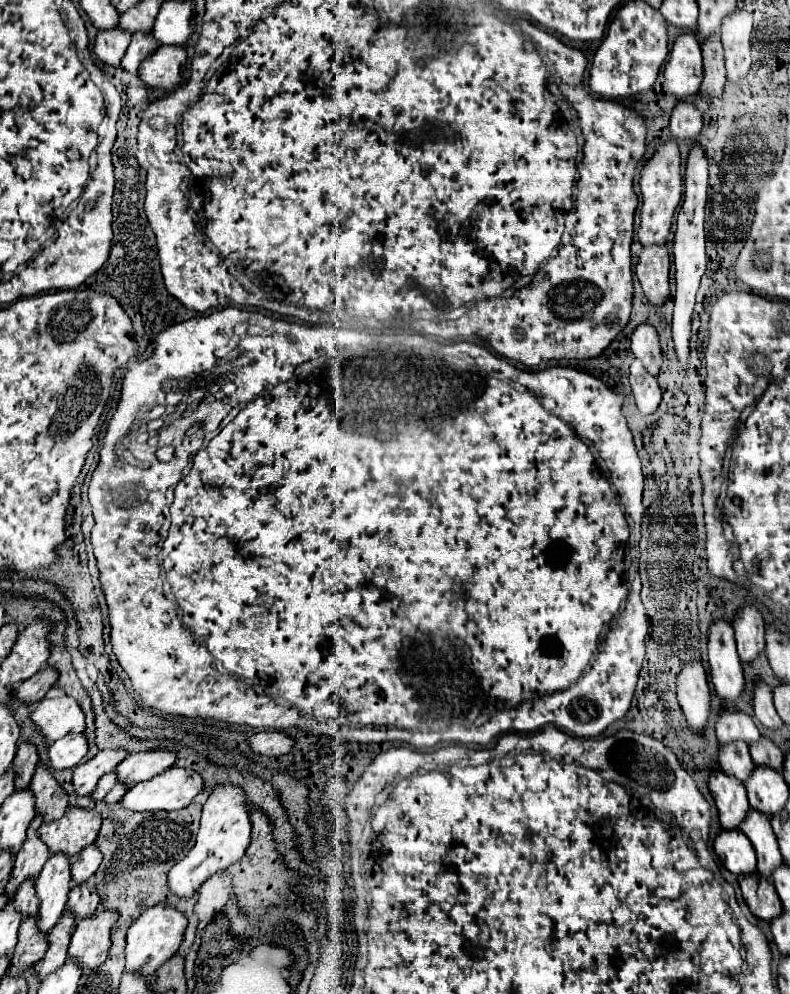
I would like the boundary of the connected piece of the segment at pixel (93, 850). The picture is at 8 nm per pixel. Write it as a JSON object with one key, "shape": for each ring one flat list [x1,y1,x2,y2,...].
{"shape":[[94,844,84,848,72,862,72,880,74,880,74,884,82,884,82,882,90,880,94,876,94,872,98,870,100,862,102,862,102,854,98,852,98,848]]}

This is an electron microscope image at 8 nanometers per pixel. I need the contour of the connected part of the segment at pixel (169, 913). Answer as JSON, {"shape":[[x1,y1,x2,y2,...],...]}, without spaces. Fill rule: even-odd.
{"shape":[[158,904,154,908,148,908,128,930,126,934,126,966,124,972,138,972,144,978,150,978,166,960,170,960,170,956,174,956,178,952,178,946,182,942,184,936,184,928,186,928,188,920,182,912]]}

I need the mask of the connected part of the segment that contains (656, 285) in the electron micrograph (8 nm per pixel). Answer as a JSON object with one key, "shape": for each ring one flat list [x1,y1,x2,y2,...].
{"shape":[[666,246,642,248,640,260,636,266,636,276,640,280,644,296,656,308,660,308,670,296,668,268,670,268,670,256]]}

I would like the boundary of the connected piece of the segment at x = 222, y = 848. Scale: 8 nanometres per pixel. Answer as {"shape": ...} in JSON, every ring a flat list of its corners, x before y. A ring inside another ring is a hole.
{"shape":[[220,786,214,788,214,792,208,796,202,818,200,818,200,830,196,836,194,848,188,852,186,858,182,858,170,872,168,872,168,888,172,894,180,898,192,898,198,888,210,880,214,874,228,870,230,866,238,864,250,844,250,822,244,806,244,796,238,786]]}

